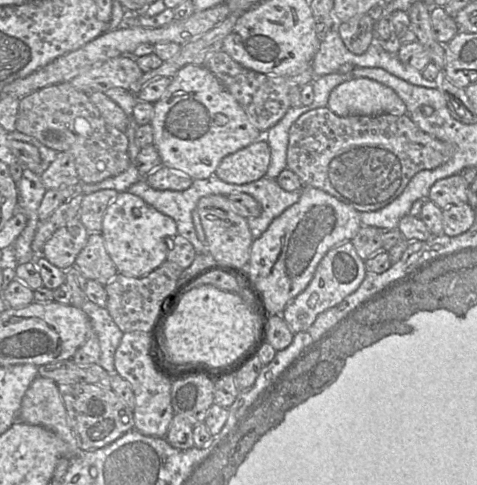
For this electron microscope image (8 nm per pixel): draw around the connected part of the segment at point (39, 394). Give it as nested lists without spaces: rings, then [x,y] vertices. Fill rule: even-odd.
[[[37,376],[34,379],[22,399],[17,421],[51,430],[72,449],[72,457],[86,452],[77,449],[58,384],[50,378]]]

